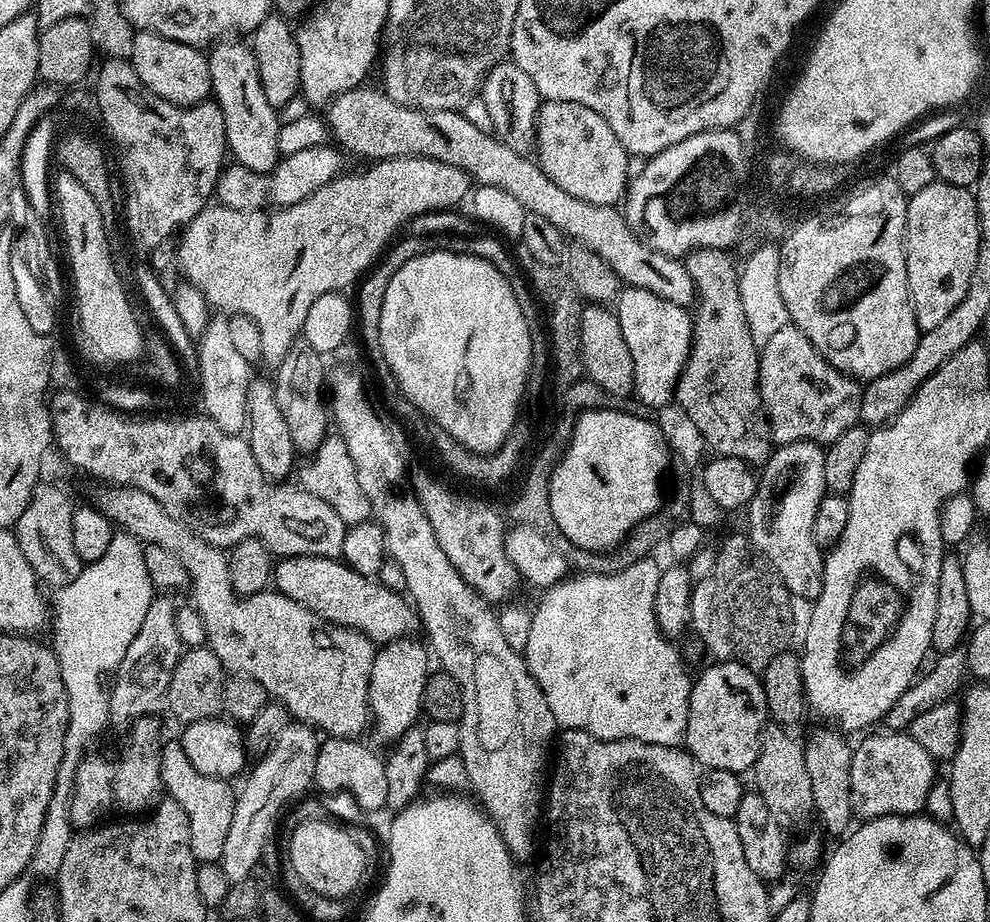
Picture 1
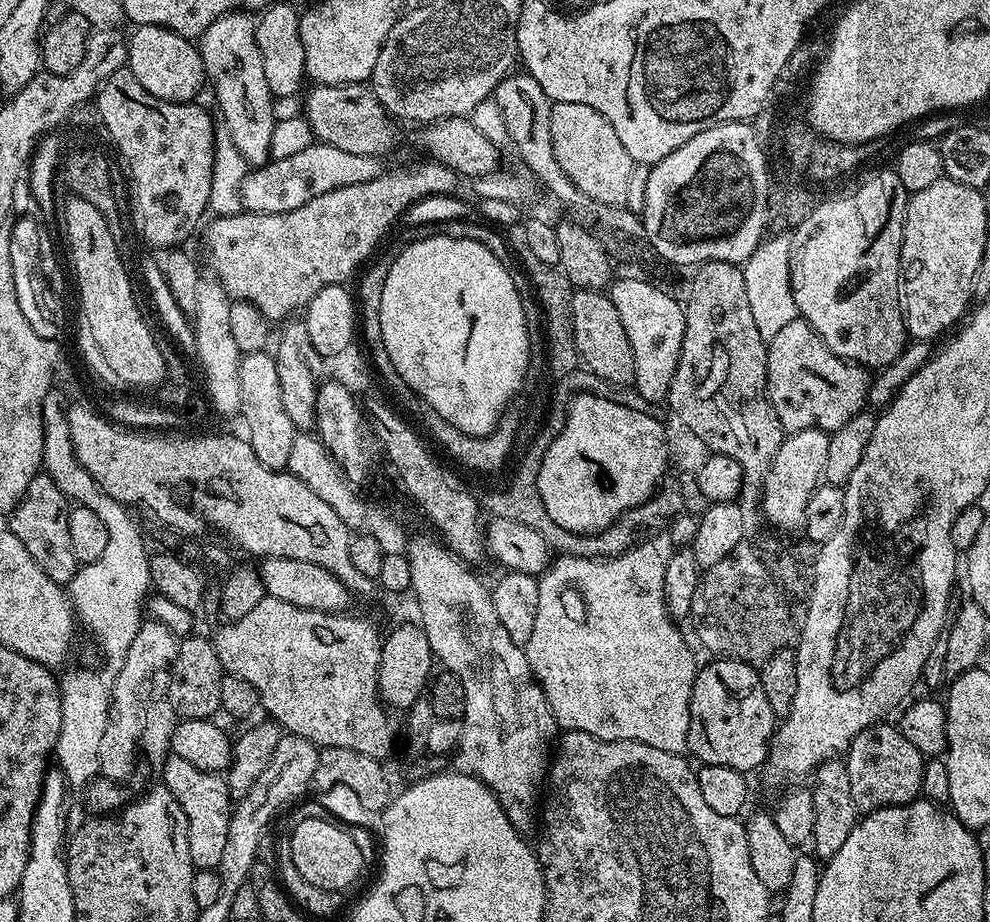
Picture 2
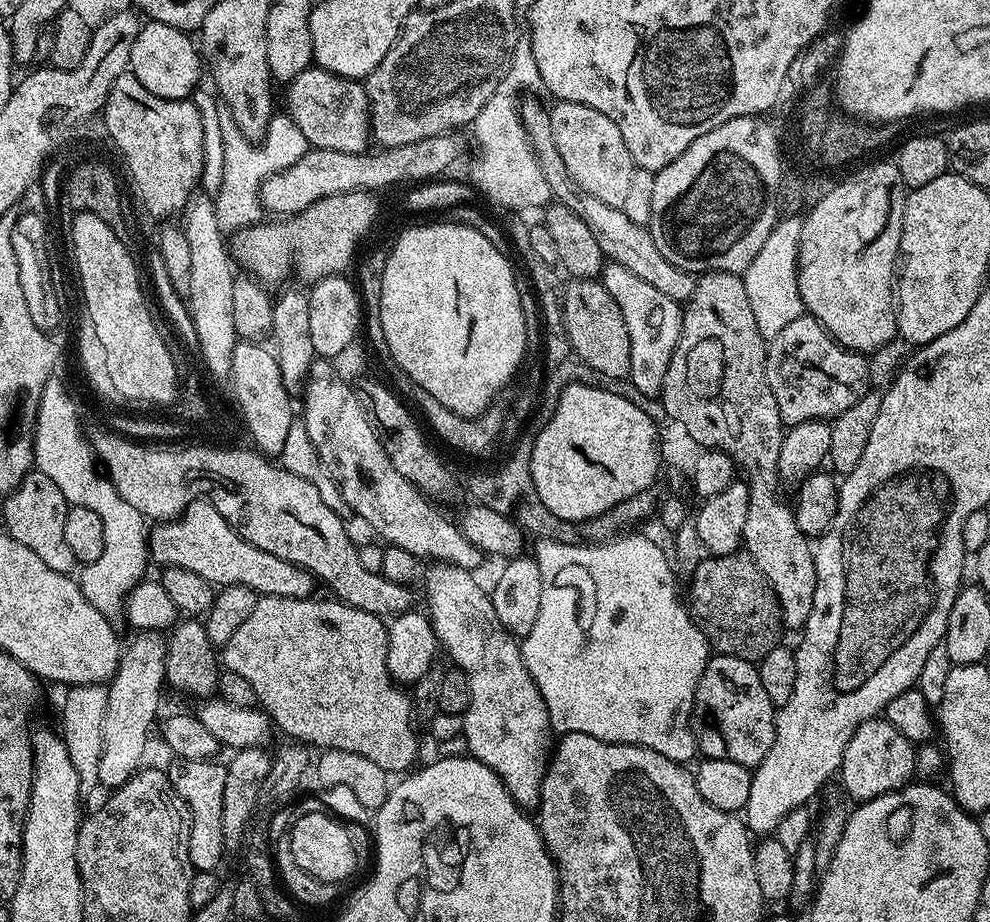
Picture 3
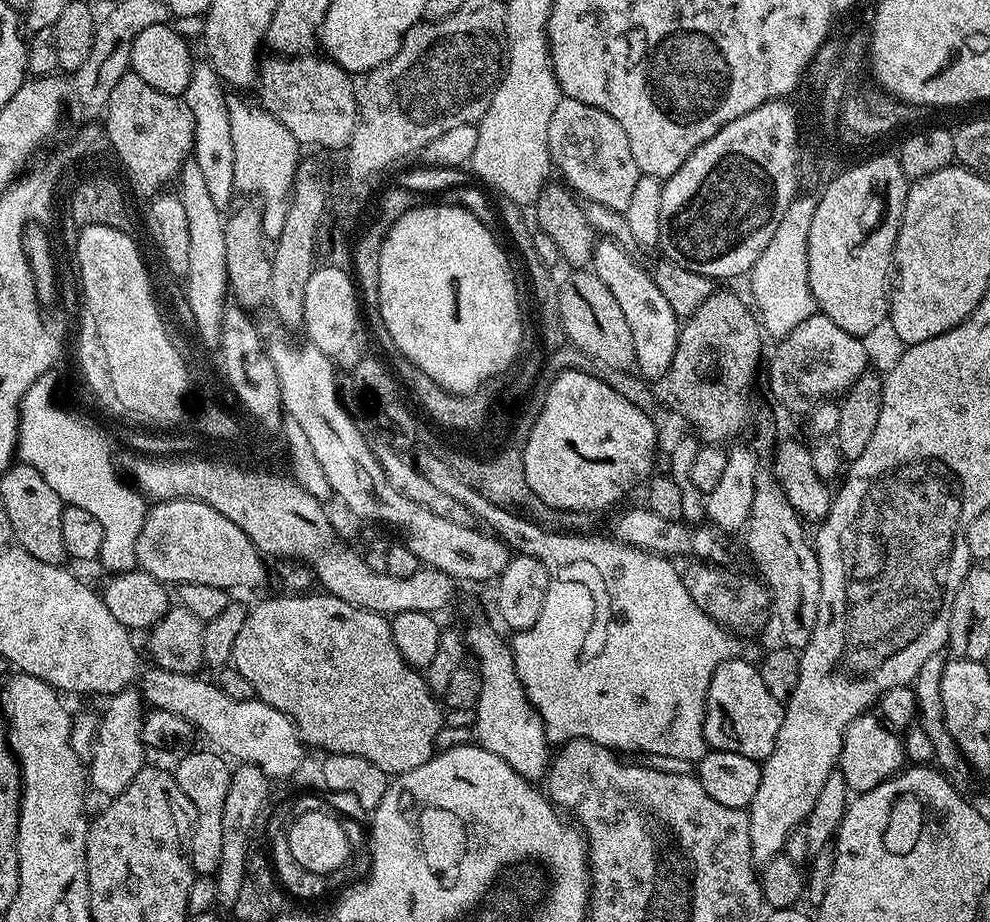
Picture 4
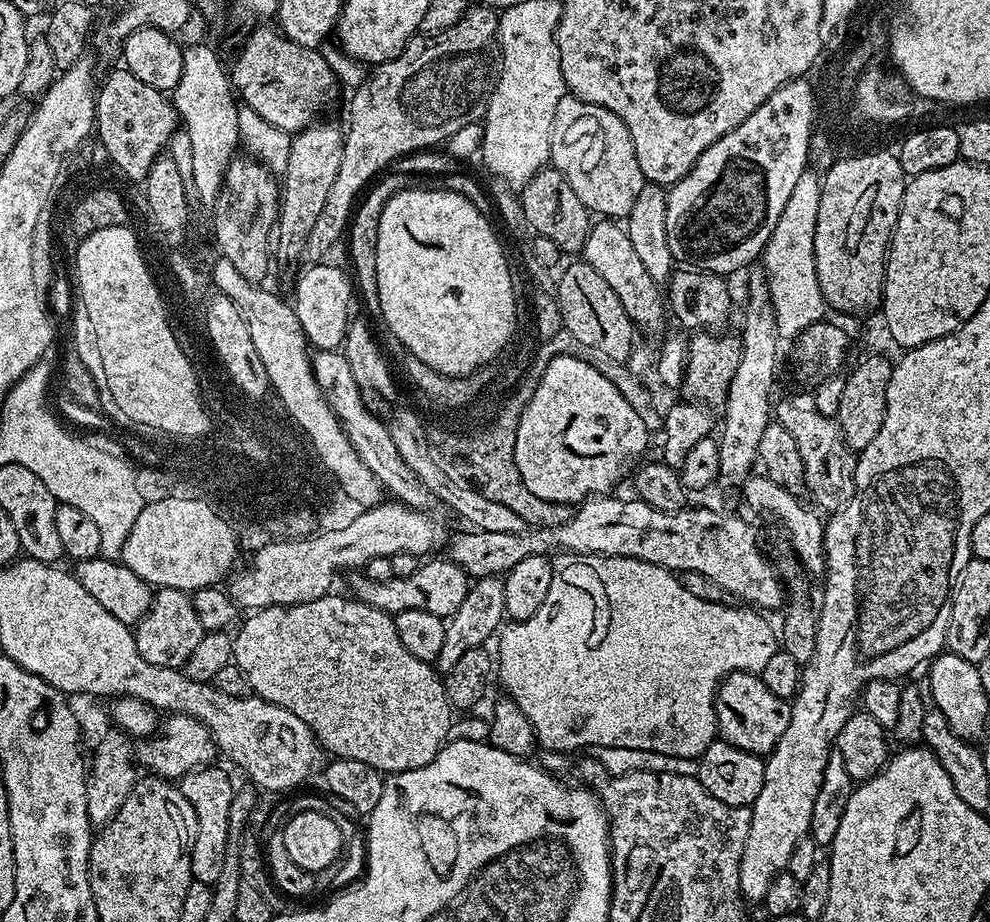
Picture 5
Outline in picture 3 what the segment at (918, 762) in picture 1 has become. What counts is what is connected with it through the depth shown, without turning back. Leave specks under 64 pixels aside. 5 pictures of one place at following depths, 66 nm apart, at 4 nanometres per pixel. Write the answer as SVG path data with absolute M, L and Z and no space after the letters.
M883 718L867 720L854 730L850 742L846 742L846 750L842 754L838 780L844 783L852 802L873 800L887 792L897 792L915 777L915 747L890 722Z

